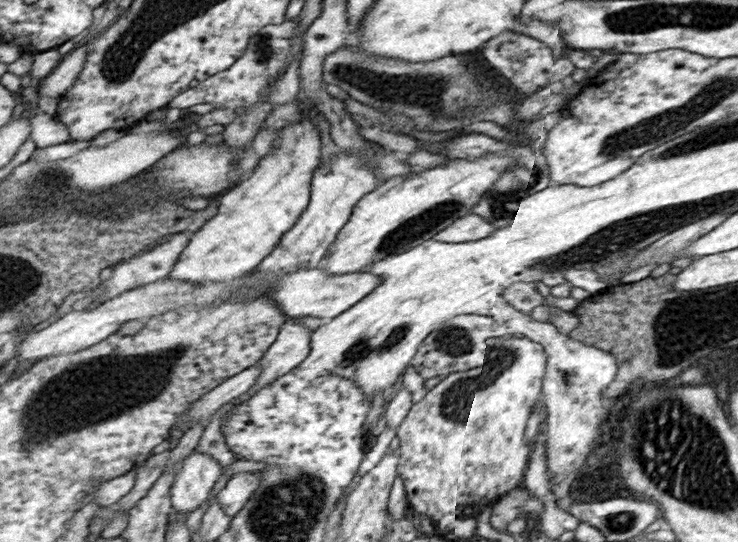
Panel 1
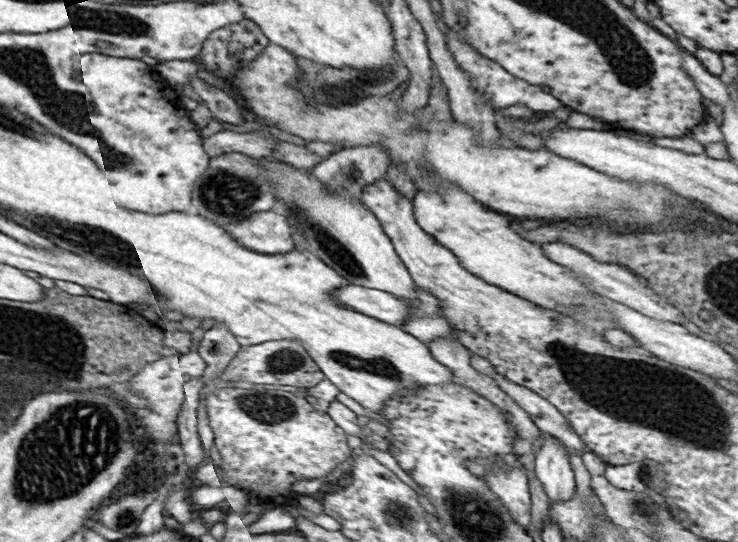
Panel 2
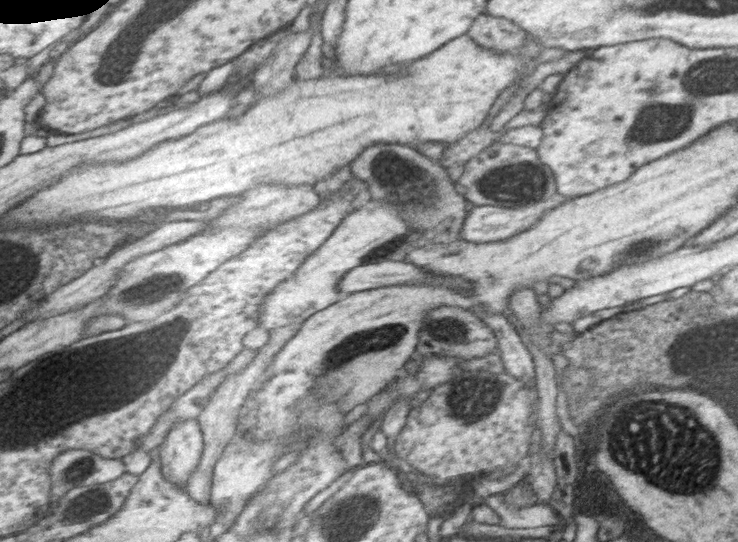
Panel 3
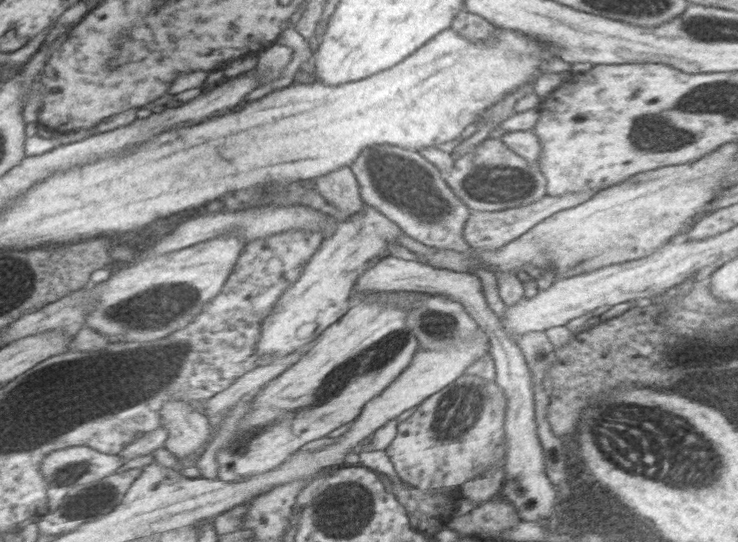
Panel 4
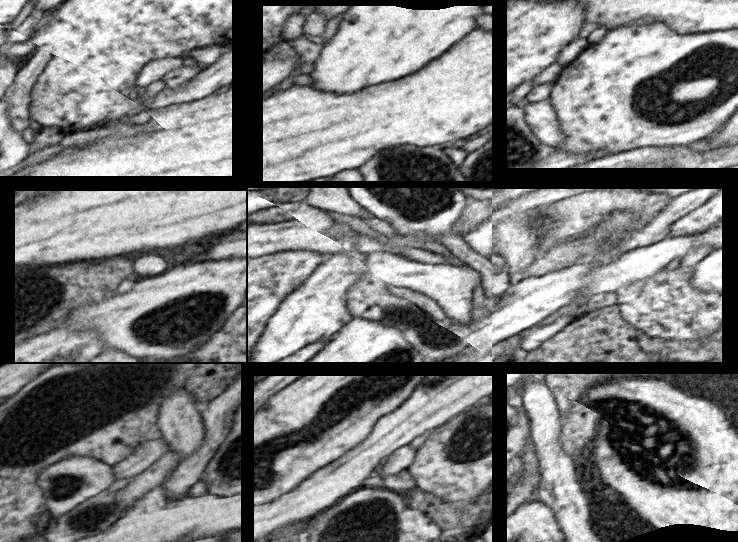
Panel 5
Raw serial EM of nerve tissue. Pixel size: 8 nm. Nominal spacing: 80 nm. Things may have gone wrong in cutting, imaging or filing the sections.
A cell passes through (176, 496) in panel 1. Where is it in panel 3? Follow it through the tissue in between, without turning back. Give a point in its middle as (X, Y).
(180, 455)

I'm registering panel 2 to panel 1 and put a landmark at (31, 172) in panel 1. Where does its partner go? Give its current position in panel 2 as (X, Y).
(721, 172)

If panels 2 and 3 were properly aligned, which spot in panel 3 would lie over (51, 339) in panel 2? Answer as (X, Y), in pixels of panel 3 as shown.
(701, 345)

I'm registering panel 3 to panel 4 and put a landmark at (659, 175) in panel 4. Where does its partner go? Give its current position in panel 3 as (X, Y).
(663, 168)

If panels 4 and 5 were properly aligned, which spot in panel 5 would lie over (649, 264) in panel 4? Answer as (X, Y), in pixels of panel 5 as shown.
(621, 264)

